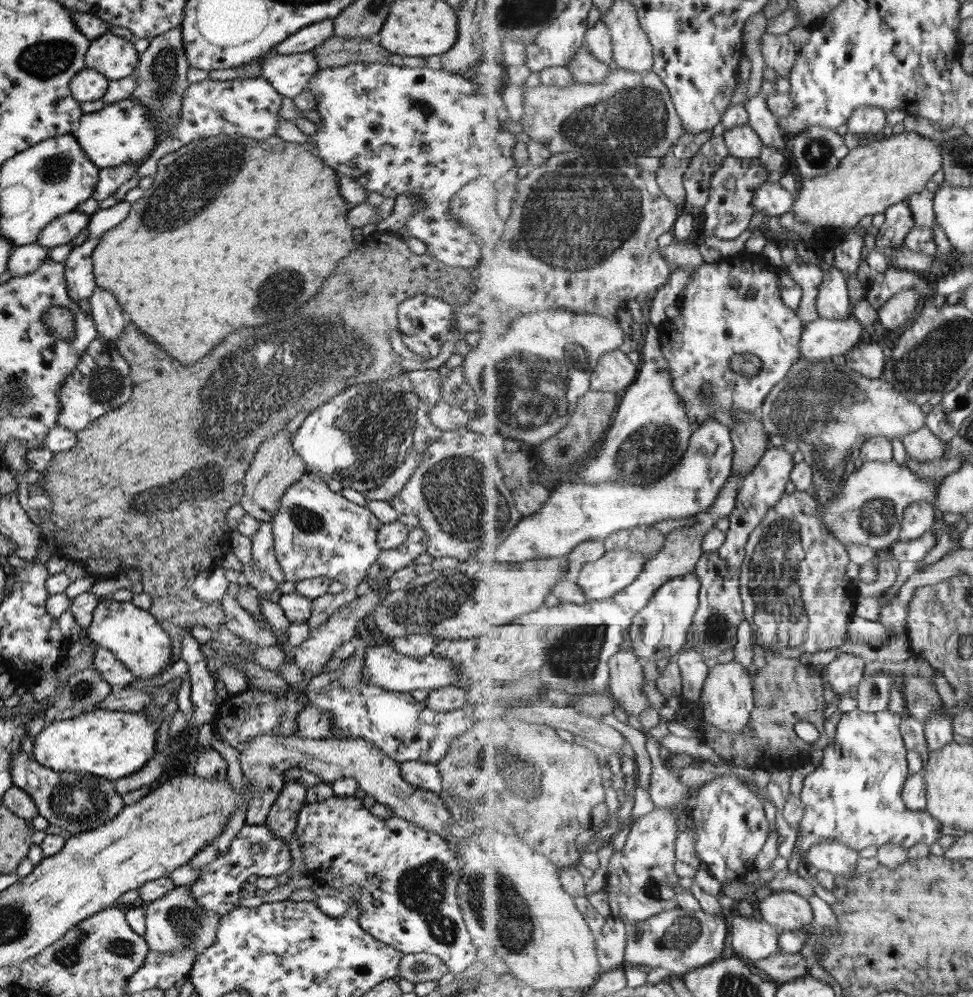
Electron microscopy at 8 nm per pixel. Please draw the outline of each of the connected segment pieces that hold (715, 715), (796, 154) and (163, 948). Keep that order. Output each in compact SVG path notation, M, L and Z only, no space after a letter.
M737 660L717 663L710 668L710 675L705 681L699 701L702 703L701 716L708 720L708 724L729 733L742 733L756 708L754 681L750 670Z
M813 126L788 138L789 148L802 179L817 178L835 170L850 150L845 138L825 126Z
M175 886L165 896L153 900L144 911L145 934L142 938L148 951L153 953L173 953L183 947L193 949L197 955L213 944L219 917L200 907L190 895L187 887Z

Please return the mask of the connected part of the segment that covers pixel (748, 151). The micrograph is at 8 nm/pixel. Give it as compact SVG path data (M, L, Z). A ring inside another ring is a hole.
M750 124L725 130L724 139L730 154L741 158L760 158L764 142Z

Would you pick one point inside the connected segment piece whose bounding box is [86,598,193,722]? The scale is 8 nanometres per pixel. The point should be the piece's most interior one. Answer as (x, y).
(132, 635)

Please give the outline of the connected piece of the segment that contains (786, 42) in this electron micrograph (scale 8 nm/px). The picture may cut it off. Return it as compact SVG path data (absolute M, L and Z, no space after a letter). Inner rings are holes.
M763 33L760 51L765 65L773 68L778 75L790 78L793 65L797 63L798 49L787 34Z

